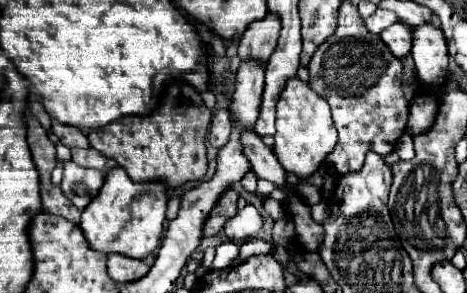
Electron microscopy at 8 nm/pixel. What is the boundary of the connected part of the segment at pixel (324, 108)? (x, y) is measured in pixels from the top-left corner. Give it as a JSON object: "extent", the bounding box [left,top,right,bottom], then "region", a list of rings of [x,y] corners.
{"extent":[275,78,337,178],"region":[[[291,78],[281,92],[277,104],[277,134],[275,152],[281,166],[299,178],[311,176],[323,162],[323,158],[333,150],[337,142],[337,130],[331,120],[329,104],[311,90],[311,86],[299,78]]]}

